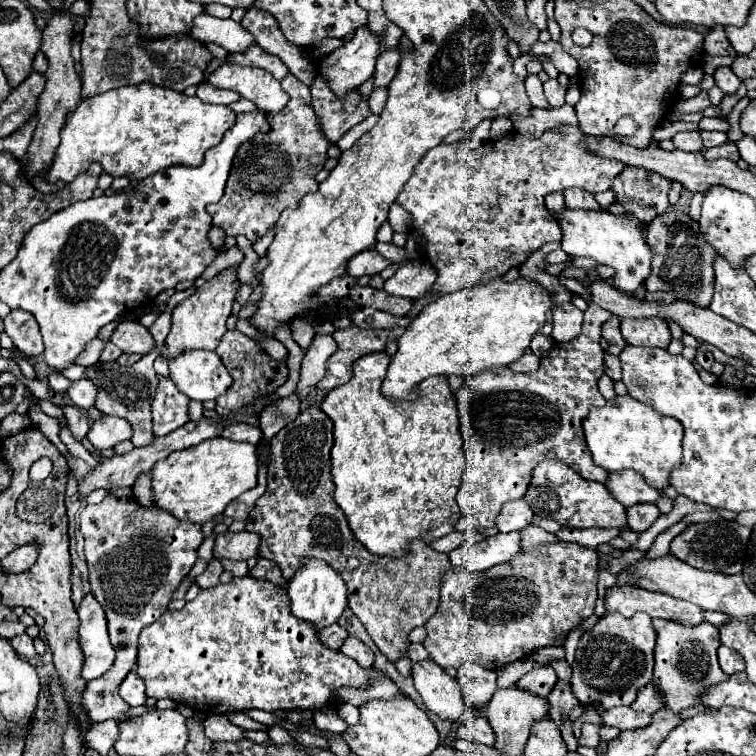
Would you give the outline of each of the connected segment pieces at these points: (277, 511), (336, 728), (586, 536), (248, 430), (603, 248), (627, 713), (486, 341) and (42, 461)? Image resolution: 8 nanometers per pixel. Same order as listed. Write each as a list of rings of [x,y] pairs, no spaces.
[[[317,406],[303,408],[301,414],[291,424],[287,424],[281,432],[277,432],[271,438],[267,490],[251,510],[245,530],[255,532],[261,538],[259,556],[273,560],[281,568],[285,580],[291,580],[297,574],[305,558],[325,560],[335,572],[339,572],[347,584],[347,600],[349,600],[347,606],[361,620],[361,624],[365,626],[367,634],[373,638],[377,648],[391,662],[395,662],[399,656],[407,654],[409,632],[415,626],[425,624],[435,614],[439,606],[439,576],[451,564],[445,554],[435,552],[423,540],[413,540],[409,544],[409,552],[403,554],[401,558],[375,556],[367,548],[363,548],[363,544],[355,540],[345,520],[345,514],[333,500],[333,476],[331,476],[331,458],[329,458],[331,446],[333,446],[333,422]]]
[[[331,707],[314,711],[314,723],[320,730],[327,730],[336,734],[342,734],[348,728],[348,724]]]
[[[561,528],[559,532],[555,532],[555,536],[559,540],[569,540],[569,542],[577,542],[585,548],[597,548],[599,544],[607,544],[609,540],[617,538],[621,534],[623,528],[611,528],[611,530],[603,530],[603,528],[587,528],[587,530],[573,530],[573,528]]]
[[[233,422],[229,426],[225,426],[221,430],[221,436],[229,438],[229,440],[243,440],[243,442],[253,442],[253,444],[259,444],[261,440],[261,430],[259,428],[253,428],[249,424],[239,424],[239,422]]]
[[[563,208],[557,216],[557,222],[563,232],[563,250],[569,256],[589,256],[597,260],[599,264],[615,268],[615,280],[613,286],[621,288],[623,292],[635,292],[641,282],[649,276],[653,250],[645,242],[643,224],[637,222],[637,218],[629,216],[616,216],[601,210],[581,210],[581,208]]]
[[[629,706],[621,708],[609,708],[601,712],[601,720],[605,726],[615,726],[619,730],[635,730],[635,728],[645,728],[651,724],[651,716],[645,712],[635,712]]]
[[[491,278],[487,284],[437,298],[399,336],[399,350],[391,358],[381,392],[389,400],[415,400],[417,384],[427,376],[457,374],[467,378],[487,368],[511,364],[529,348],[551,306],[551,290],[525,278],[513,282]]]
[[[47,457],[40,458],[32,464],[29,471],[30,478],[31,480],[42,481],[50,474],[51,469],[51,460]]]

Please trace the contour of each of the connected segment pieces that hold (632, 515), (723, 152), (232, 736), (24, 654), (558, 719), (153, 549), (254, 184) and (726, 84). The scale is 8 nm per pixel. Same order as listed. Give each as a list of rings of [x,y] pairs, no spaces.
[[[635,504],[627,508],[627,520],[633,532],[645,532],[657,518],[659,510],[655,504]]]
[[[725,142],[725,144],[721,144],[721,146],[703,150],[703,156],[709,158],[709,160],[715,160],[715,158],[729,158],[729,160],[733,160],[733,162],[739,160],[739,152],[737,152],[737,146],[735,146],[733,142]]]
[[[211,714],[211,716],[207,716],[203,726],[205,726],[205,736],[209,740],[213,740],[213,742],[219,742],[219,740],[235,742],[235,740],[245,738],[245,730],[235,726],[235,724],[231,724],[225,714]]]
[[[21,634],[21,636],[15,636],[11,638],[11,646],[13,650],[21,656],[21,658],[33,658],[37,652],[33,648],[33,640],[27,636],[27,634]]]
[[[557,680],[553,692],[549,694],[549,716],[553,718],[553,722],[557,726],[563,726],[567,714],[571,712],[573,706],[579,706],[577,698],[573,696],[573,690],[571,690],[571,684],[565,682],[565,680]]]
[[[105,496],[103,502],[99,504],[87,504],[79,516],[79,528],[85,538],[85,558],[89,566],[89,584],[91,584],[91,594],[95,600],[103,606],[103,612],[107,616],[109,624],[109,636],[111,644],[115,648],[115,662],[113,666],[97,680],[87,682],[85,692],[83,692],[83,712],[89,722],[103,722],[109,718],[123,720],[123,712],[129,708],[121,696],[119,696],[119,686],[125,679],[137,660],[137,638],[139,632],[153,624],[165,610],[167,604],[171,602],[173,592],[177,590],[179,582],[189,574],[197,560],[197,548],[203,542],[203,532],[201,524],[189,522],[189,520],[177,520],[173,514],[165,512],[157,504],[153,506],[143,506],[135,498],[117,498],[117,496]]]
[[[291,72],[281,80],[281,86],[289,94],[287,106],[277,114],[267,114],[271,124],[269,134],[257,136],[257,140],[241,146],[223,198],[207,206],[213,226],[225,230],[227,236],[243,234],[251,242],[257,242],[279,220],[285,208],[295,208],[305,194],[317,192],[315,176],[323,170],[331,142],[325,138],[313,112],[309,86],[301,84]]]
[[[719,66],[719,68],[715,70],[713,78],[715,78],[717,86],[719,86],[719,88],[721,88],[725,94],[735,92],[735,90],[739,88],[739,84],[741,84],[741,80],[739,80],[739,78],[733,74],[733,70],[731,70],[729,66]]]

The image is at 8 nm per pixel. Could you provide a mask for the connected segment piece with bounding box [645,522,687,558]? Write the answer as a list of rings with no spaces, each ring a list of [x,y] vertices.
[[[677,522],[677,524],[673,524],[673,526],[669,526],[663,534],[659,534],[659,536],[655,538],[653,546],[649,548],[649,552],[647,552],[645,556],[647,556],[647,558],[659,558],[659,556],[669,554],[669,544],[671,544],[671,540],[673,540],[681,530],[685,530],[685,528],[687,528],[687,522]]]

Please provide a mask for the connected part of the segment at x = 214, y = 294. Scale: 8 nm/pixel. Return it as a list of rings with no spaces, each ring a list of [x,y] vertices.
[[[227,268],[215,278],[207,280],[201,288],[197,288],[187,300],[183,300],[175,310],[171,318],[171,332],[165,340],[165,348],[161,350],[161,356],[171,362],[179,354],[191,352],[191,350],[215,350],[221,336],[225,334],[227,318],[231,314],[233,302],[237,294],[237,278],[235,268]]]

